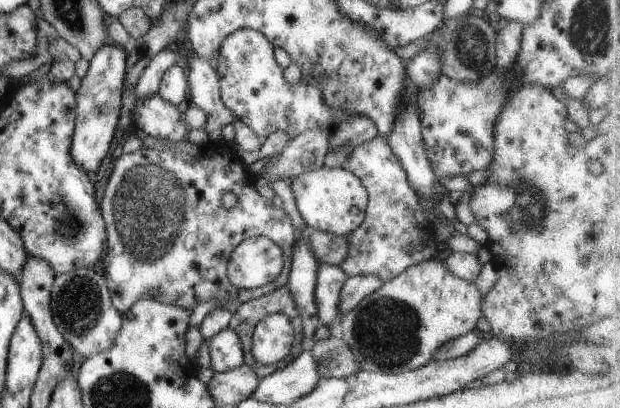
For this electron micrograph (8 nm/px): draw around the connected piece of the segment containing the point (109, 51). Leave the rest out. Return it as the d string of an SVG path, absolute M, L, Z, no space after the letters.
M114 41L112 44L104 44L92 59L88 60L88 71L81 79L80 88L75 93L77 116L70 153L74 164L92 176L96 175L102 160L108 155L112 136L116 131L120 101L125 90L127 50Z

